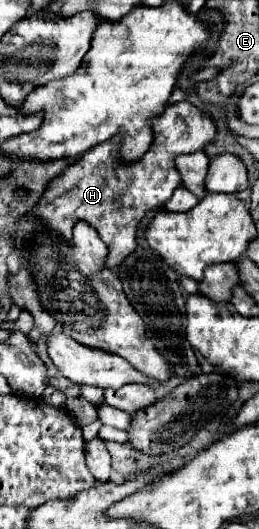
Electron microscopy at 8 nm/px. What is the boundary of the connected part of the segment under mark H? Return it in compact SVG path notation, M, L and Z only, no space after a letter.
M187 101L167 105L157 123L159 125L153 147L139 161L125 163L123 159L119 159L121 135L115 135L111 141L105 141L81 155L81 159L71 163L63 175L51 179L47 191L39 201L39 207L29 219L19 223L17 233L21 235L21 239L25 241L33 235L35 221L47 223L51 231L57 231L59 235L69 239L75 221L83 219L97 229L99 237L105 243L109 243L107 267L115 267L127 255L131 255L137 247L135 231L139 221L149 209L161 207L181 185L181 175L175 167L177 155L203 151L205 145L209 145L217 137L215 119Z

